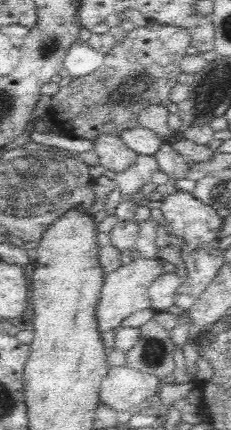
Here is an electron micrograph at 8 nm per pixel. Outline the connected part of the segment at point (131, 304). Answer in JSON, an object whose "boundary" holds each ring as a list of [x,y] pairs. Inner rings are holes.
{"boundary":[[[157,258],[143,259],[131,261],[115,270],[109,272],[105,276],[105,284],[101,290],[101,300],[97,306],[97,321],[99,321],[99,330],[117,330],[120,324],[135,312],[151,309],[151,297],[149,296],[149,288],[155,280],[159,280],[161,276],[165,276],[167,270],[163,262]]]}

